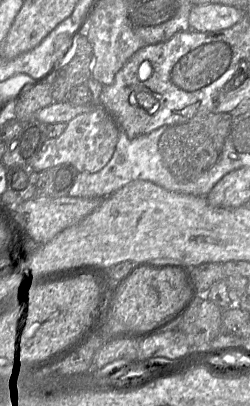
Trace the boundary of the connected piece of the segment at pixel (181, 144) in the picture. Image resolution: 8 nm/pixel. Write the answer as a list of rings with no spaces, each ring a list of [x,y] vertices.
[[[228,112],[197,116],[185,123],[168,126],[159,140],[159,150],[166,167],[180,181],[197,181],[218,162],[230,131],[233,116]]]

